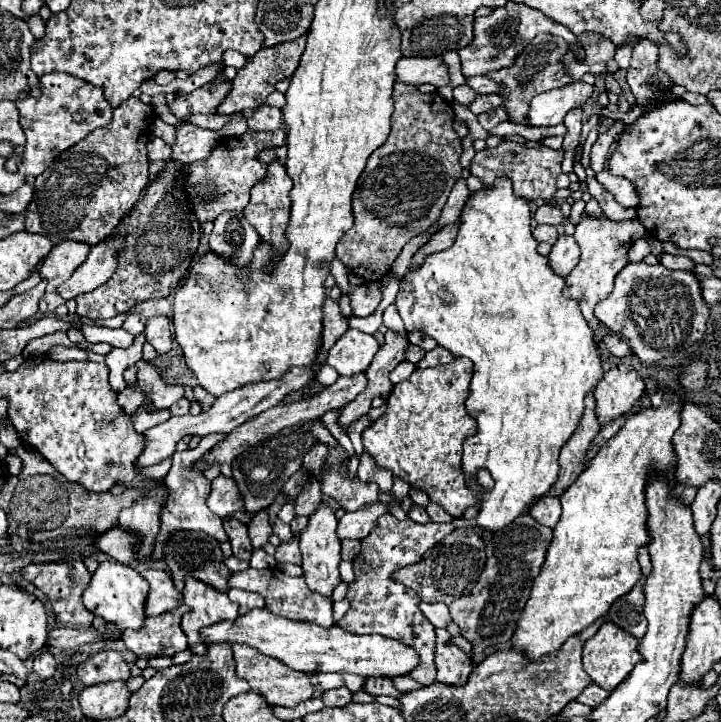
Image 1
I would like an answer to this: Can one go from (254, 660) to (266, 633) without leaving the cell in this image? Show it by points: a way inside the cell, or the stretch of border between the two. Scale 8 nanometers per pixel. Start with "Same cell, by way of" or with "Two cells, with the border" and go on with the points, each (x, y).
Two cells, with the border (233, 644), (243, 643), (250, 645), (250, 647), (254, 647), (254, 649), (261, 651), (264, 655), (269, 655), (285, 663), (294, 671), (309, 674)

